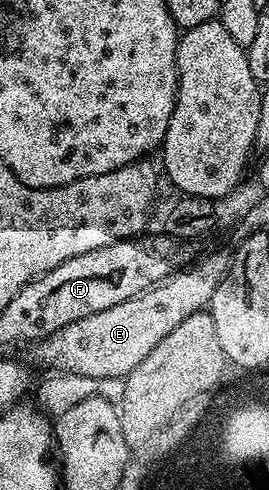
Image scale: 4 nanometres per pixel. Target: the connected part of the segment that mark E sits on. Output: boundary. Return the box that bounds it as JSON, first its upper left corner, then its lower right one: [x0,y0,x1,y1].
[51,249,230,380]

